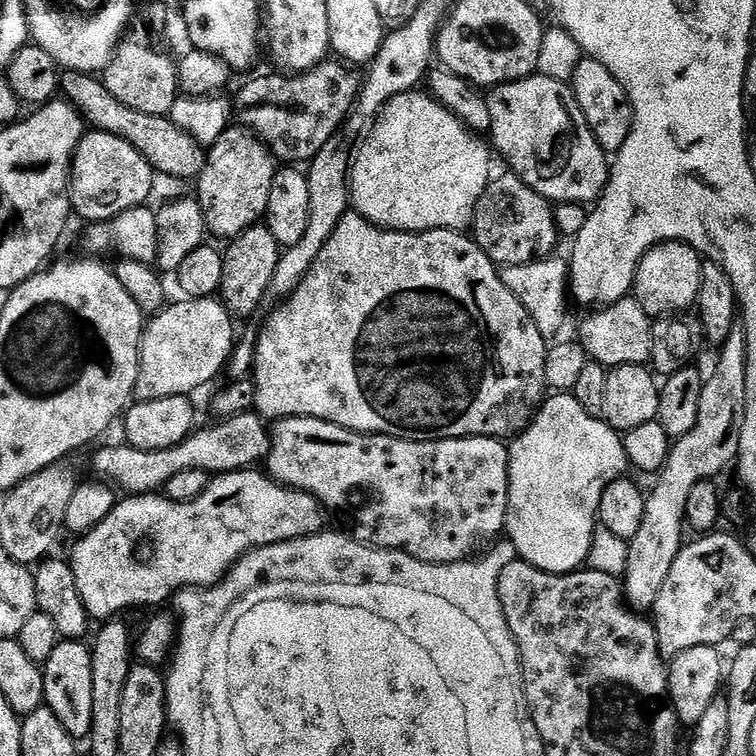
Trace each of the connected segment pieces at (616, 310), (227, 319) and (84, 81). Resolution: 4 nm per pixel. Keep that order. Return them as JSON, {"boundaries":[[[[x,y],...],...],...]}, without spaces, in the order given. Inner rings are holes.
{"boundaries":[[[[625,298],[589,312],[592,313],[580,324],[578,340],[595,363],[603,364],[611,370],[627,364],[647,365],[651,356],[653,359],[654,328],[652,332],[652,324],[648,321],[651,320],[650,314],[641,306],[639,300]]],[[[180,298],[177,304],[169,303],[161,312],[157,312],[145,323],[144,337],[140,339],[140,369],[134,393],[135,399],[142,401],[188,396],[198,391],[203,384],[210,383],[219,372],[223,373],[234,351],[232,323],[234,320],[228,309],[216,298],[207,300]]],[[[61,71],[60,92],[83,116],[85,125],[130,142],[130,146],[134,146],[134,150],[138,150],[138,154],[146,158],[153,173],[160,175],[161,172],[172,180],[195,181],[199,177],[206,163],[205,149],[168,116],[142,114],[142,110],[134,110],[131,106],[118,102],[118,98],[114,98],[114,94],[106,90],[103,79],[86,72]]]]}

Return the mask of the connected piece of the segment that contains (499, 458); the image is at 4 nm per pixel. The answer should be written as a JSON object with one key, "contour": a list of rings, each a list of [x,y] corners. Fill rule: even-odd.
{"contour":[[[289,416],[286,420],[275,421],[270,428],[270,443],[266,457],[267,475],[277,484],[294,488],[298,492],[305,492],[314,497],[329,513],[337,512],[340,520],[345,524],[359,544],[366,544],[374,548],[402,550],[408,556],[421,560],[427,564],[459,564],[473,555],[472,551],[483,540],[496,536],[505,531],[508,522],[508,448],[495,436],[467,436],[453,440],[403,440],[393,436],[377,436],[363,432],[351,432],[337,424],[319,420],[313,416]]]}

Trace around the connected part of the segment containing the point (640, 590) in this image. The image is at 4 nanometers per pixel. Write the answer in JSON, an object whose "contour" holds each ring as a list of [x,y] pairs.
{"contour":[[[733,331],[724,342],[724,349],[720,352],[720,361],[716,369],[705,379],[702,390],[702,402],[698,402],[698,422],[694,422],[694,430],[690,434],[679,437],[673,443],[671,452],[668,453],[668,462],[660,469],[656,485],[652,492],[646,496],[646,514],[638,534],[630,541],[628,568],[622,575],[622,587],[625,597],[635,611],[648,614],[653,611],[658,602],[658,594],[662,594],[662,586],[674,566],[674,558],[678,558],[681,548],[686,543],[684,537],[684,524],[686,528],[686,517],[690,512],[693,501],[692,492],[698,485],[705,482],[715,481],[716,475],[723,470],[727,464],[735,465],[740,454],[740,439],[742,438],[742,426],[744,415],[748,409],[746,398],[746,366],[748,365],[748,346],[743,331]]]}

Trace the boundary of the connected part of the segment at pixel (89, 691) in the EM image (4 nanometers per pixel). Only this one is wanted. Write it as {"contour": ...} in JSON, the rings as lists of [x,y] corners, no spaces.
{"contour":[[[65,639],[57,644],[54,654],[42,665],[44,670],[44,702],[52,713],[66,726],[72,739],[80,742],[91,737],[94,722],[94,670],[92,649],[79,640]]]}

